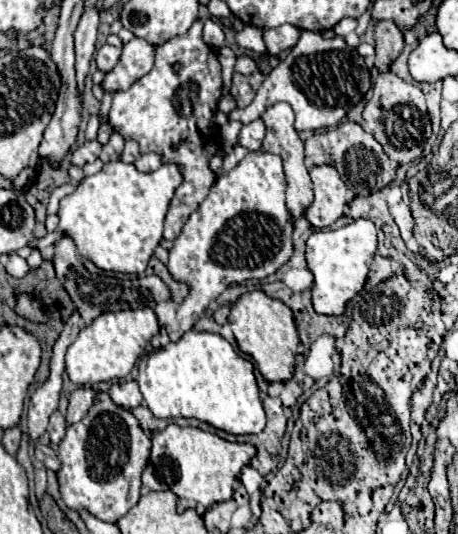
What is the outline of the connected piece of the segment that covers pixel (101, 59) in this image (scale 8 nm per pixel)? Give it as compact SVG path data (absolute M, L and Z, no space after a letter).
M103 45L103 47L97 51L95 61L97 61L97 67L99 67L103 73L109 73L109 71L117 65L119 57L121 57L121 49L117 49L117 47L113 47L113 45Z

